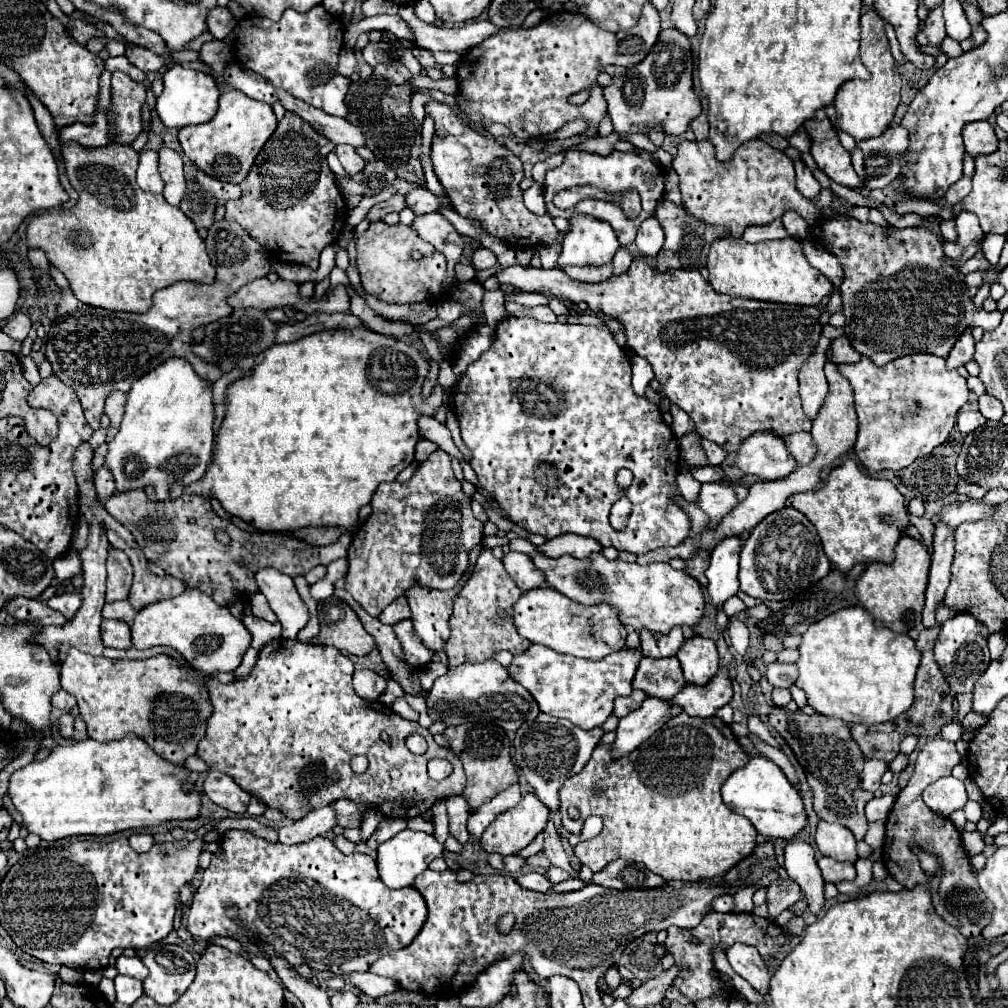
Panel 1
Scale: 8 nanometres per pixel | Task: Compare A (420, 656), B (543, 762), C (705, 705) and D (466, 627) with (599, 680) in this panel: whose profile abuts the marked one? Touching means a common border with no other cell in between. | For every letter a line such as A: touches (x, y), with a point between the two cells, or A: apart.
A: apart
B: touches (569, 721)
C: apart
D: touches (523, 650)

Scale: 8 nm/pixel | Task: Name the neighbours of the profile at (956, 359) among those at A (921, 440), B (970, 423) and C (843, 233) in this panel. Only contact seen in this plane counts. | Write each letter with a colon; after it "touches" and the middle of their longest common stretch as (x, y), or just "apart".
A: touches (947, 366)
B: apart
C: touches (956, 341)

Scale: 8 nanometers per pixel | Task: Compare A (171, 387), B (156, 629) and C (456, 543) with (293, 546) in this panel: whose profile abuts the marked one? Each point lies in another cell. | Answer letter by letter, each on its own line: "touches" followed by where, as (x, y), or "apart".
A: touches (129, 490)
B: touches (207, 594)
C: touches (350, 544)

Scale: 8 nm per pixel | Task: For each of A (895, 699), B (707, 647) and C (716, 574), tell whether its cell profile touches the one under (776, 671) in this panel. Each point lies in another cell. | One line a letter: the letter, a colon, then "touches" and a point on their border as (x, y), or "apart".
A: touches (798, 672)
B: apart
C: apart

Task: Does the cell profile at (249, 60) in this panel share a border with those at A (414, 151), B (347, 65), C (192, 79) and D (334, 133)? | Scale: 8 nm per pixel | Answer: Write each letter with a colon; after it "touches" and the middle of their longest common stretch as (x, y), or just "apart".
A: touches (345, 99)
B: touches (338, 63)
C: apart
D: touches (310, 104)

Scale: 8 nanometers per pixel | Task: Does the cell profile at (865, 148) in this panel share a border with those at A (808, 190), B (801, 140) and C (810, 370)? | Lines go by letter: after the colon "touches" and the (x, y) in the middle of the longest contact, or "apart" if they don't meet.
A: apart
B: apart
C: apart

